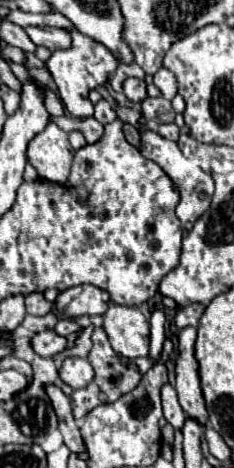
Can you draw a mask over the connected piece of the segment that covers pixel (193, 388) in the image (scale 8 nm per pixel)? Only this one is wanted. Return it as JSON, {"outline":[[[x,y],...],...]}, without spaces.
{"outline":[[[187,326],[179,332],[177,338],[177,384],[175,390],[179,394],[179,404],[185,410],[185,414],[193,420],[197,420],[201,426],[207,424],[207,408],[199,386],[199,374],[197,374],[197,360],[193,356],[193,344],[197,338],[197,328]]]}

